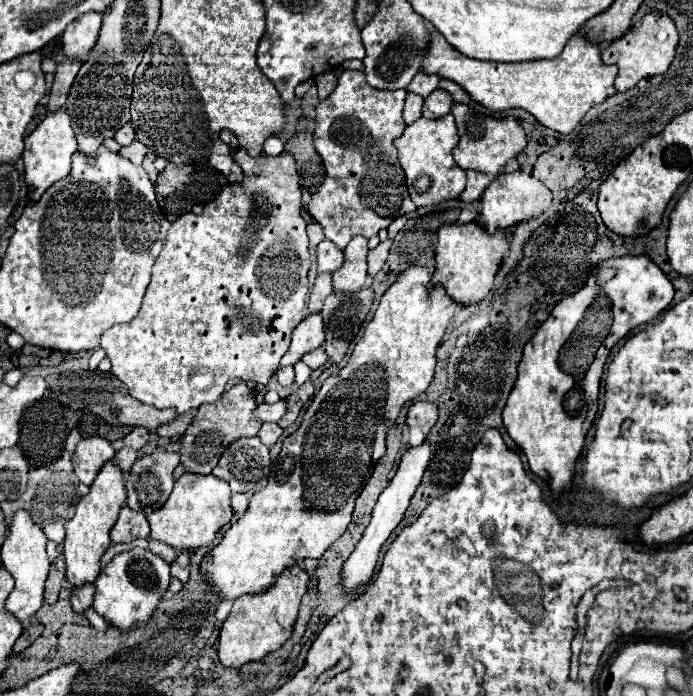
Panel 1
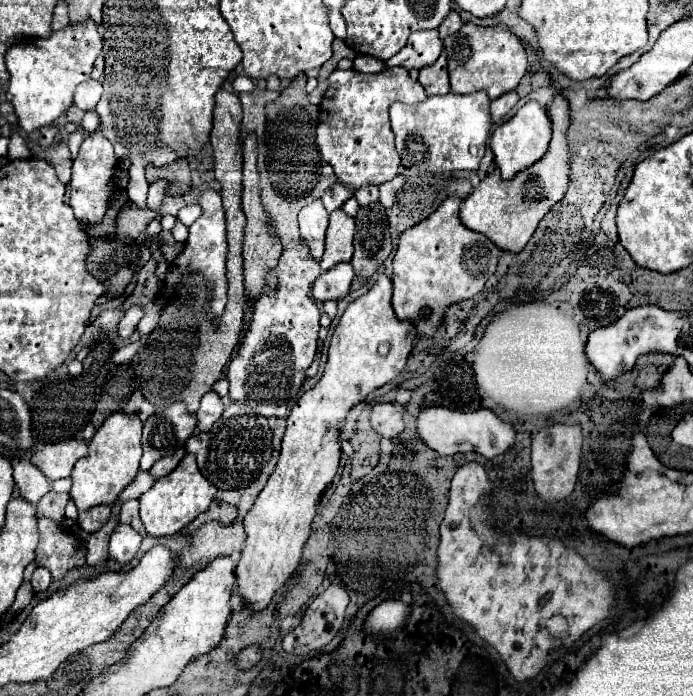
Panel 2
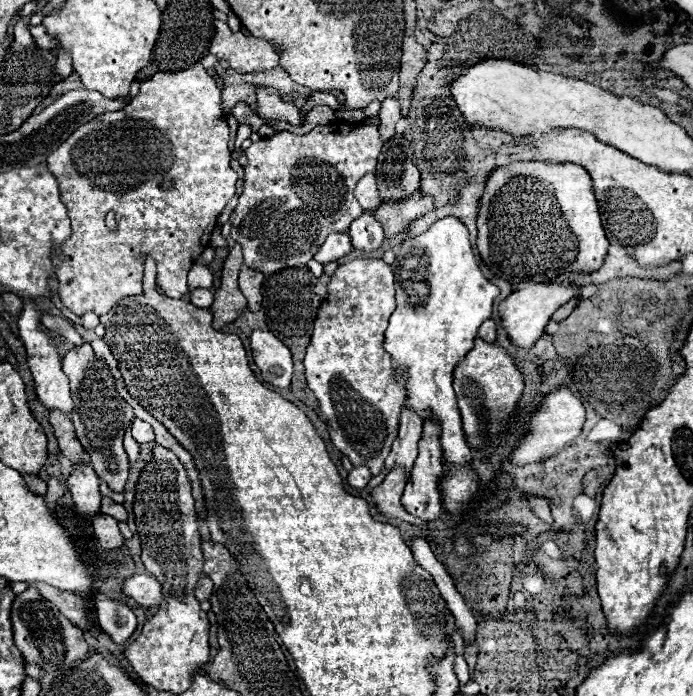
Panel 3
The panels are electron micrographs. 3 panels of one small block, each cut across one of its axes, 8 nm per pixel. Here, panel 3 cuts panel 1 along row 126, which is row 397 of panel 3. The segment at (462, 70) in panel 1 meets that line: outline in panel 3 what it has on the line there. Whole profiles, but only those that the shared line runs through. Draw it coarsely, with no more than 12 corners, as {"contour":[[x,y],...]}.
{"contour":[[568,388],[530,414],[510,462],[544,462],[564,450],[586,420]]}

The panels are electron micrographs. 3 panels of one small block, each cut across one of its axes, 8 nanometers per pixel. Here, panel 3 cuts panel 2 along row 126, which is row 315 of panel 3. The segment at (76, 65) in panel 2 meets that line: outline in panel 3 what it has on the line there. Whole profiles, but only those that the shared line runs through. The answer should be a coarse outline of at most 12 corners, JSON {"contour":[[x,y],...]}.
{"contour":[[26,302],[18,318],[36,396],[72,414],[56,342],[38,328],[44,310]]}

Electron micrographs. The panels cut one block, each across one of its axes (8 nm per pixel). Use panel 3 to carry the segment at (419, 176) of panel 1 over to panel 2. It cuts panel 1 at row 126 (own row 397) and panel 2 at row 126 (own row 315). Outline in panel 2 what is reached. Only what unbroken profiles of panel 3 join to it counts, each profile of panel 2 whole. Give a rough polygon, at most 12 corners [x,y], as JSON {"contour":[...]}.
{"contour":[[484,90],[394,102],[402,166],[476,170],[492,128]]}

